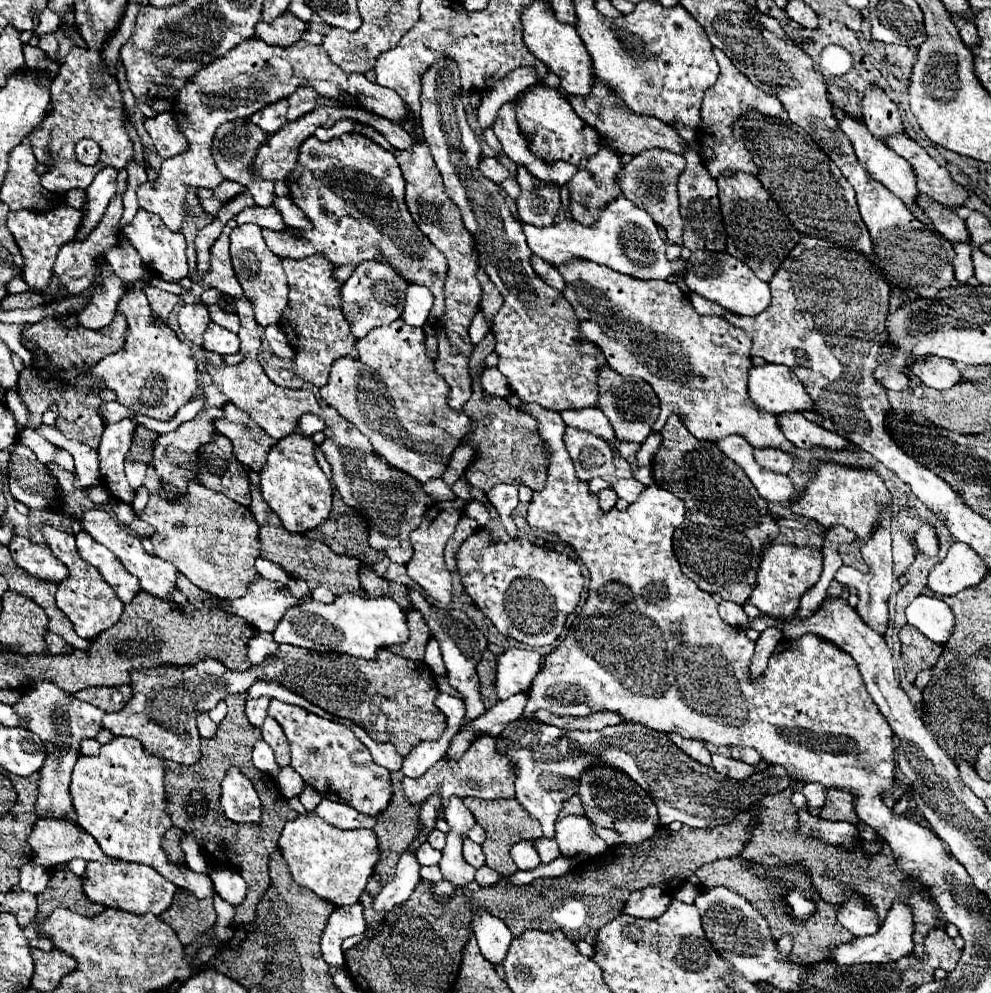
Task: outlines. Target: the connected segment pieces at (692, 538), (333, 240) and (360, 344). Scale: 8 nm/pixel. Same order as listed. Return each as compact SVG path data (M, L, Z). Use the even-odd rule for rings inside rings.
M670 415L662 429L662 445L652 461L652 477L658 487L674 493L686 507L686 519L674 531L674 555L684 571L702 591L718 593L726 601L744 605L756 587L762 551L778 537L778 523L770 517L768 503L754 491L746 473L714 447L694 439Z
M342 135L340 139L332 139L330 143L322 143L314 137L308 137L300 147L296 169L290 173L286 183L290 183L288 189L290 195L294 197L294 203L306 213L314 229L312 231L293 229L293 233L289 229L281 232L262 229L265 242L274 255L282 259L304 259L314 253L326 253L326 257L334 265L346 265L346 263L358 265L370 259L382 259L386 263L392 263L392 267L404 279L416 285L424 285L434 293L436 303L433 303L429 321L438 322L444 313L444 279L448 263L446 257L430 243L430 239L412 221L404 201L404 177L390 151L378 147L376 143L370 143L370 139L366 139L364 135ZM338 191L362 191L362 207L358 207L358 203L350 203L350 199L342 199Z
M402 319L370 331L356 341L358 359L342 357L334 363L320 397L350 419L388 459L420 483L440 479L454 449L472 431L470 417L448 405L448 383L436 373L426 355L424 329L410 327Z

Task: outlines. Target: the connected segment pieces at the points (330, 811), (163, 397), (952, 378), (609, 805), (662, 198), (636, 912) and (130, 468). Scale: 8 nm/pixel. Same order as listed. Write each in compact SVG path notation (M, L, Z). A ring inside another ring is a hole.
M322 799L314 815L322 817L326 823L332 823L340 829L374 829L376 827L376 817L364 815L350 805L340 805L326 799Z
M126 293L118 303L118 313L128 319L126 345L112 355L106 355L90 373L108 389L116 391L118 403L136 413L144 413L158 421L170 421L182 405L186 405L198 389L198 367L190 347L178 341L176 333L166 323L152 321L152 311L144 293Z
M926 359L926 363L914 363L910 365L910 373L914 373L924 385L944 391L954 387L962 381L962 373L950 359Z
M592 767L580 777L580 791L582 805L586 809L586 817L604 829L612 829L622 835L624 845L640 845L652 839L660 827L658 809L650 795L642 791L632 779L626 779L620 771L612 771L610 767Z
M648 149L638 155L634 155L618 173L616 183L622 189L622 195L636 203L640 209L650 213L654 223L666 231L666 243L668 245L680 245L682 247L682 231L684 223L678 211L678 177L686 167L686 159L678 153L662 151L662 149Z
M646 887L630 895L622 913L632 917L642 917L642 919L654 919L668 909L670 901L672 901L670 895L666 895L664 891L658 891L658 887Z
M126 461L124 471L126 471L126 477L128 477L132 489L138 489L142 485L142 481L146 477L146 469L148 469L148 465L144 465L144 463L130 463L130 461Z

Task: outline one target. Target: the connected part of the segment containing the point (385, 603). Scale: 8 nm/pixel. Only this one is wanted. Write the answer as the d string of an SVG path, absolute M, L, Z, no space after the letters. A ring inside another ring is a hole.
M344 593L342 597L336 597L332 605L306 599L306 603L286 611L282 623L278 623L274 631L274 641L320 653L336 651L366 661L376 661L378 649L386 649L388 645L408 641L408 625L406 613L390 597L370 599Z

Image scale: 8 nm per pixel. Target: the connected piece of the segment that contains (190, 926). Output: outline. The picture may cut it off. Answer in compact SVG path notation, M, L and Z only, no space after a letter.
M178 889L174 895L174 903L160 915L160 919L176 931L182 945L190 945L198 935L214 927L214 901L212 897L194 899L194 895L190 895L188 891Z

